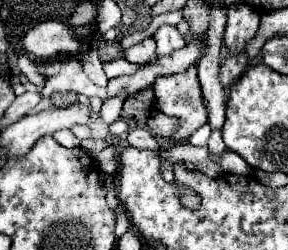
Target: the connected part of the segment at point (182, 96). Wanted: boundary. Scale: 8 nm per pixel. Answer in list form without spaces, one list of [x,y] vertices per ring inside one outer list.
[[[193,64],[193,68],[189,68],[189,72],[179,72],[177,76],[157,76],[155,84],[153,84],[153,92],[155,92],[155,102],[151,112],[165,112],[165,116],[173,116],[177,120],[177,132],[173,132],[171,140],[173,142],[187,142],[187,138],[201,128],[203,124],[207,124],[207,104],[205,98],[201,94],[201,84],[197,80],[197,64]]]

